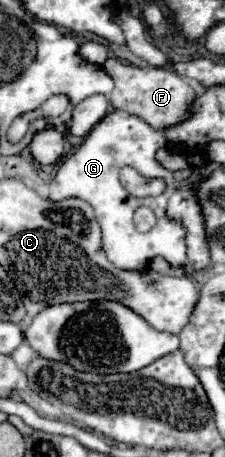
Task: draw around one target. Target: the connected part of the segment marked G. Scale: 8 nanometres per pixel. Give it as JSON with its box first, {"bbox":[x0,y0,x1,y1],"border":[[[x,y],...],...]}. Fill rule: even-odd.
{"bbox":[50,110,186,270],"border":[[[114,110],[110,114],[106,114],[96,126],[94,130],[88,134],[86,142],[82,142],[82,146],[70,156],[66,158],[54,180],[52,180],[52,188],[50,188],[50,198],[52,200],[66,200],[68,196],[74,198],[82,198],[86,200],[96,214],[96,220],[102,228],[102,248],[108,256],[108,260],[122,270],[146,270],[154,256],[164,254],[164,258],[174,264],[186,264],[186,228],[182,228],[180,222],[170,220],[166,216],[166,204],[168,204],[168,194],[176,188],[176,180],[174,174],[168,170],[168,176],[164,176],[168,190],[156,198],[136,198],[130,196],[124,186],[118,180],[118,172],[122,168],[122,162],[130,162],[130,144],[166,144],[166,136],[162,136],[162,132],[150,128],[150,124],[146,124],[142,118],[128,114],[124,110]],[[140,206],[148,206],[154,210],[156,214],[156,226],[148,232],[138,232],[132,216],[136,212],[136,208]]]}

